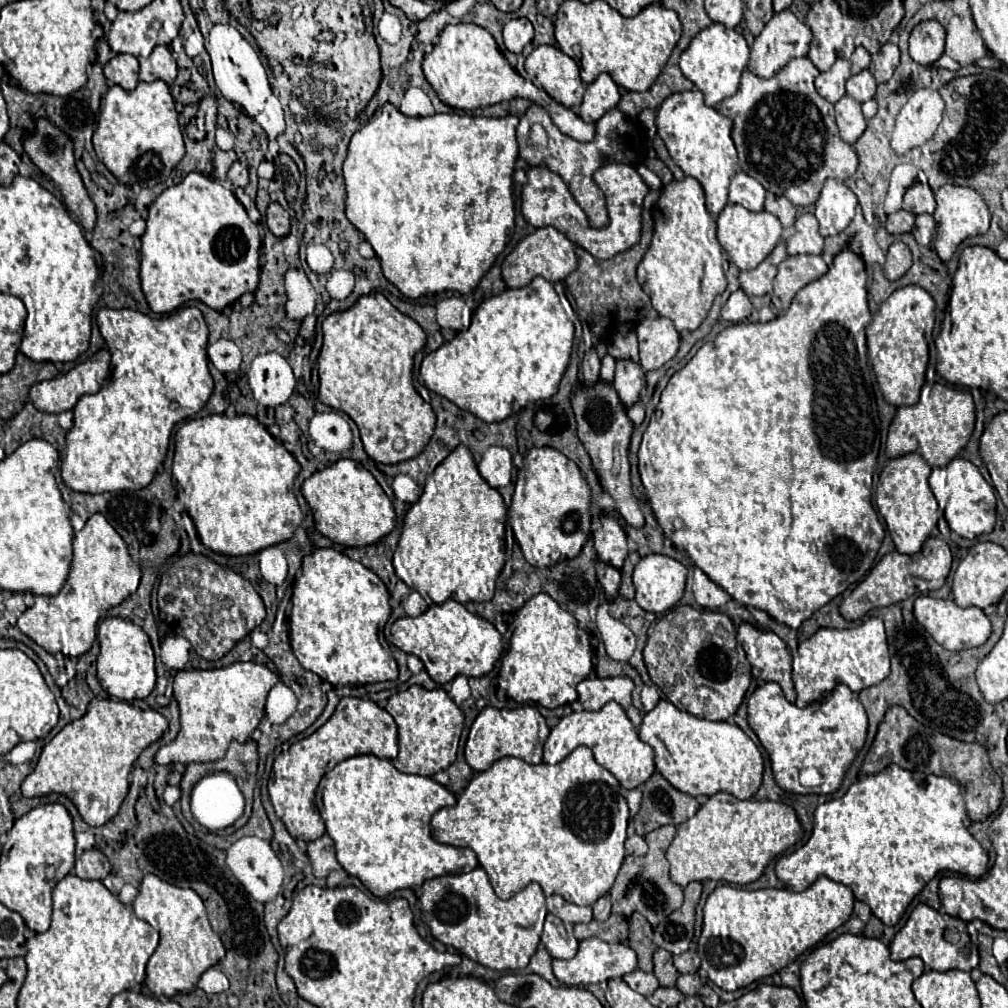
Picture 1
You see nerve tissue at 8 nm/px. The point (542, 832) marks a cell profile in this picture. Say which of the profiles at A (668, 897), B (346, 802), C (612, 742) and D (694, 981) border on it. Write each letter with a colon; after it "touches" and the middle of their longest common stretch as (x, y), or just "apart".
A: touches (617, 873)
B: touches (450, 844)
C: touches (595, 760)
D: apart

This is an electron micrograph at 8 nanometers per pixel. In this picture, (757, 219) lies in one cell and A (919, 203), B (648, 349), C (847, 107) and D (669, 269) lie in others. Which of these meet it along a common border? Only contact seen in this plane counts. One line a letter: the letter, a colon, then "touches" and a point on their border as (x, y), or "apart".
A: apart
B: apart
C: apart
D: touches (717, 237)

